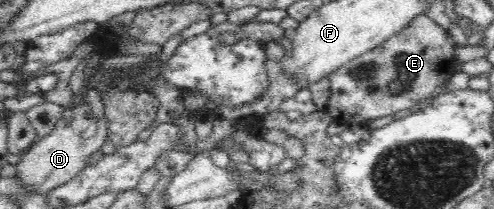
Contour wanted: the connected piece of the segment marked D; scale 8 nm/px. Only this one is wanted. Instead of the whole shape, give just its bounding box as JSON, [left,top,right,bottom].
[16,102,111,191]

